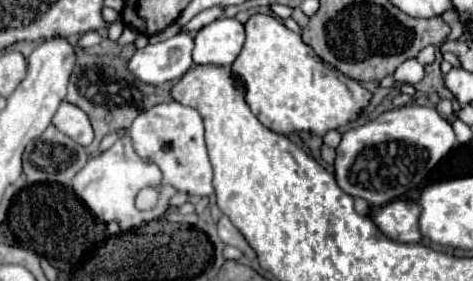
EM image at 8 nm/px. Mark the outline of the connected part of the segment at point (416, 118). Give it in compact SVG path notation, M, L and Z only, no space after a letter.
M406 104L384 112L366 126L352 128L342 136L334 162L336 182L346 194L382 206L418 186L454 146L456 134L452 124L444 120L436 108Z

